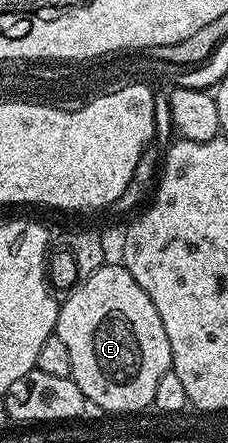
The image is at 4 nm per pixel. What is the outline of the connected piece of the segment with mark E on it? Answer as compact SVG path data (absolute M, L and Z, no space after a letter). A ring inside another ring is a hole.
M110 263L100 265L97 271L93 271L87 277L82 278L66 294L66 297L67 302L64 300L59 307L57 336L61 339L61 343L65 343L65 348L69 351L70 377L75 380L77 387L81 387L83 396L87 398L94 408L96 405L97 408L104 409L107 413L139 413L142 409L148 408L150 410L155 403L157 382L161 380L161 375L172 372L169 335L165 335L165 326L161 324L161 315L157 315L157 307L153 307L153 299L149 299L149 295L145 295L145 291L141 291L141 286L138 285L137 279L133 279L133 275L129 275L129 271L119 263L115 263L115 265L110 265Z

